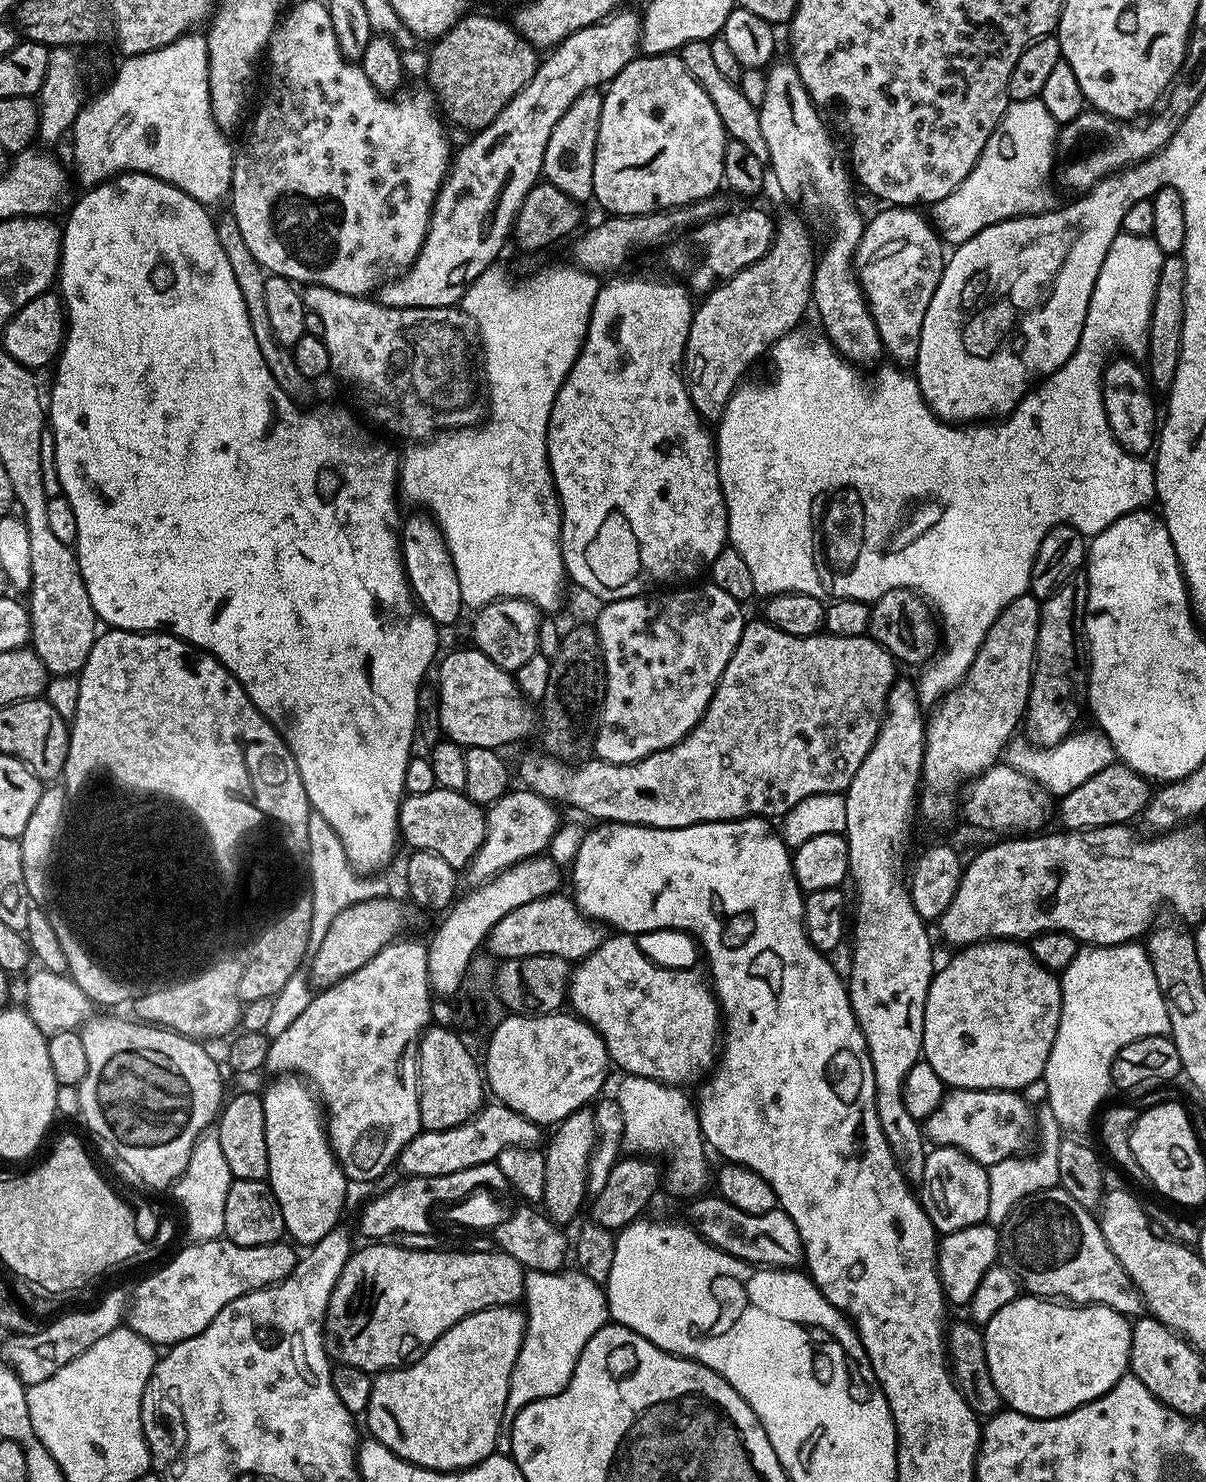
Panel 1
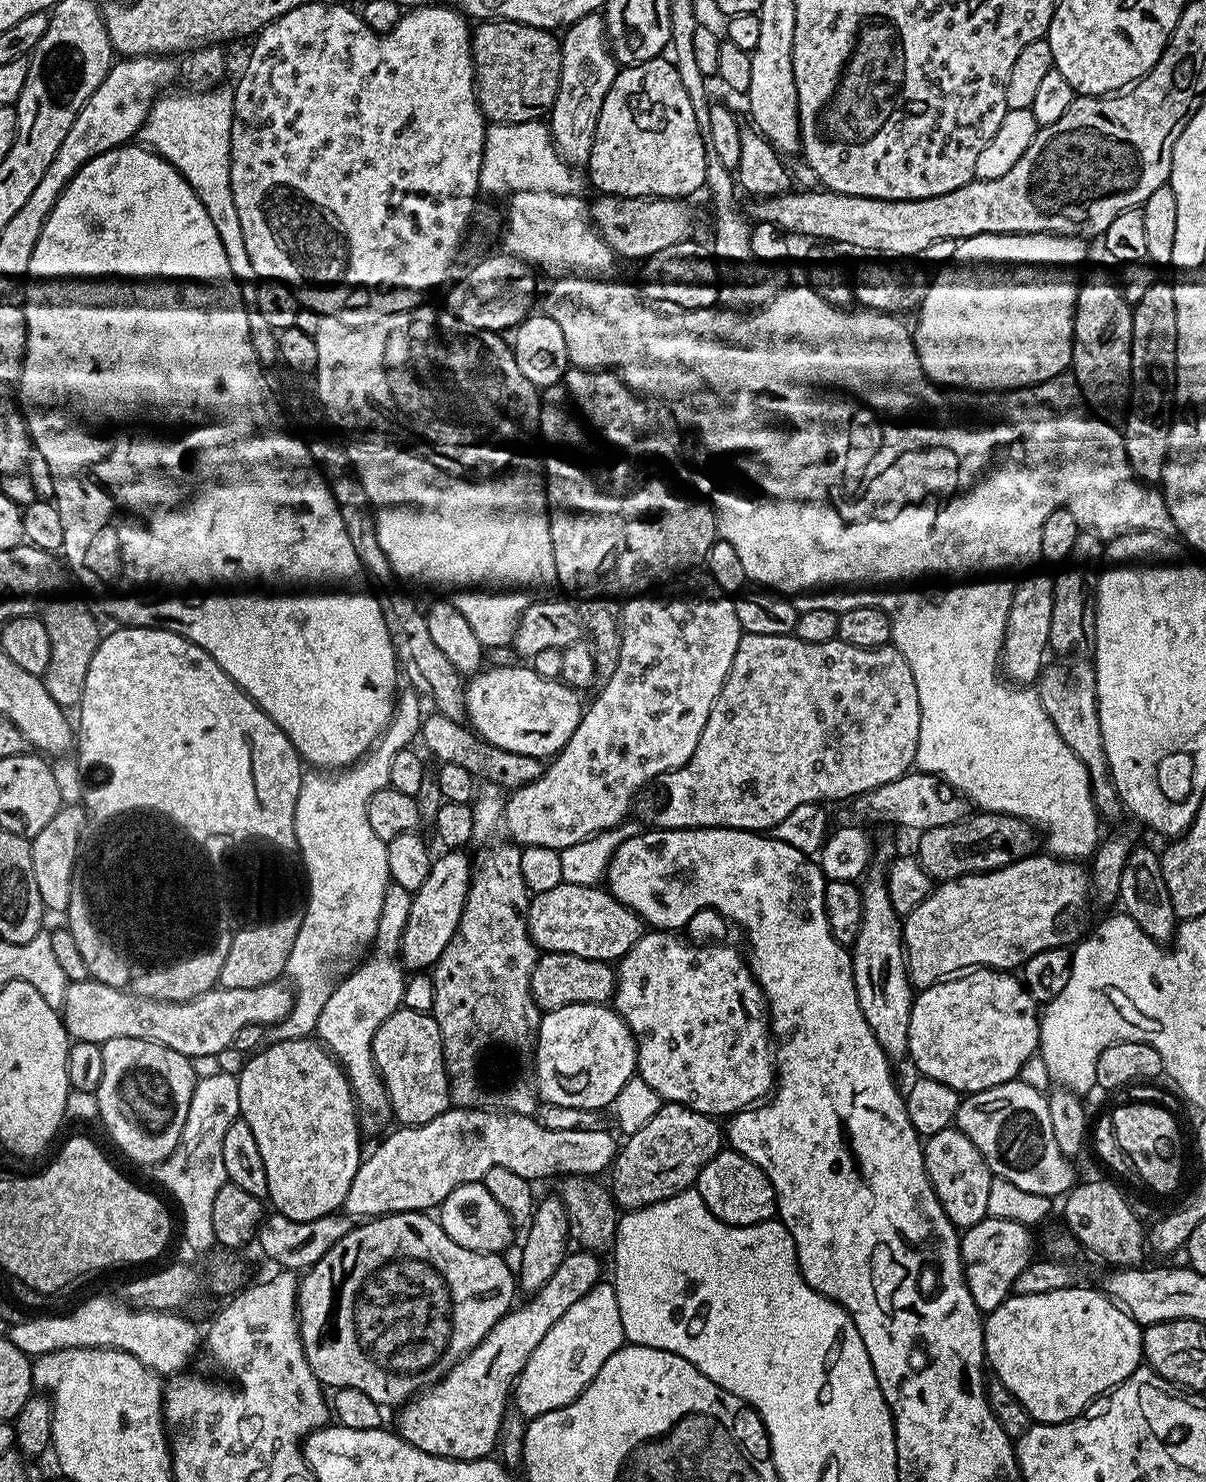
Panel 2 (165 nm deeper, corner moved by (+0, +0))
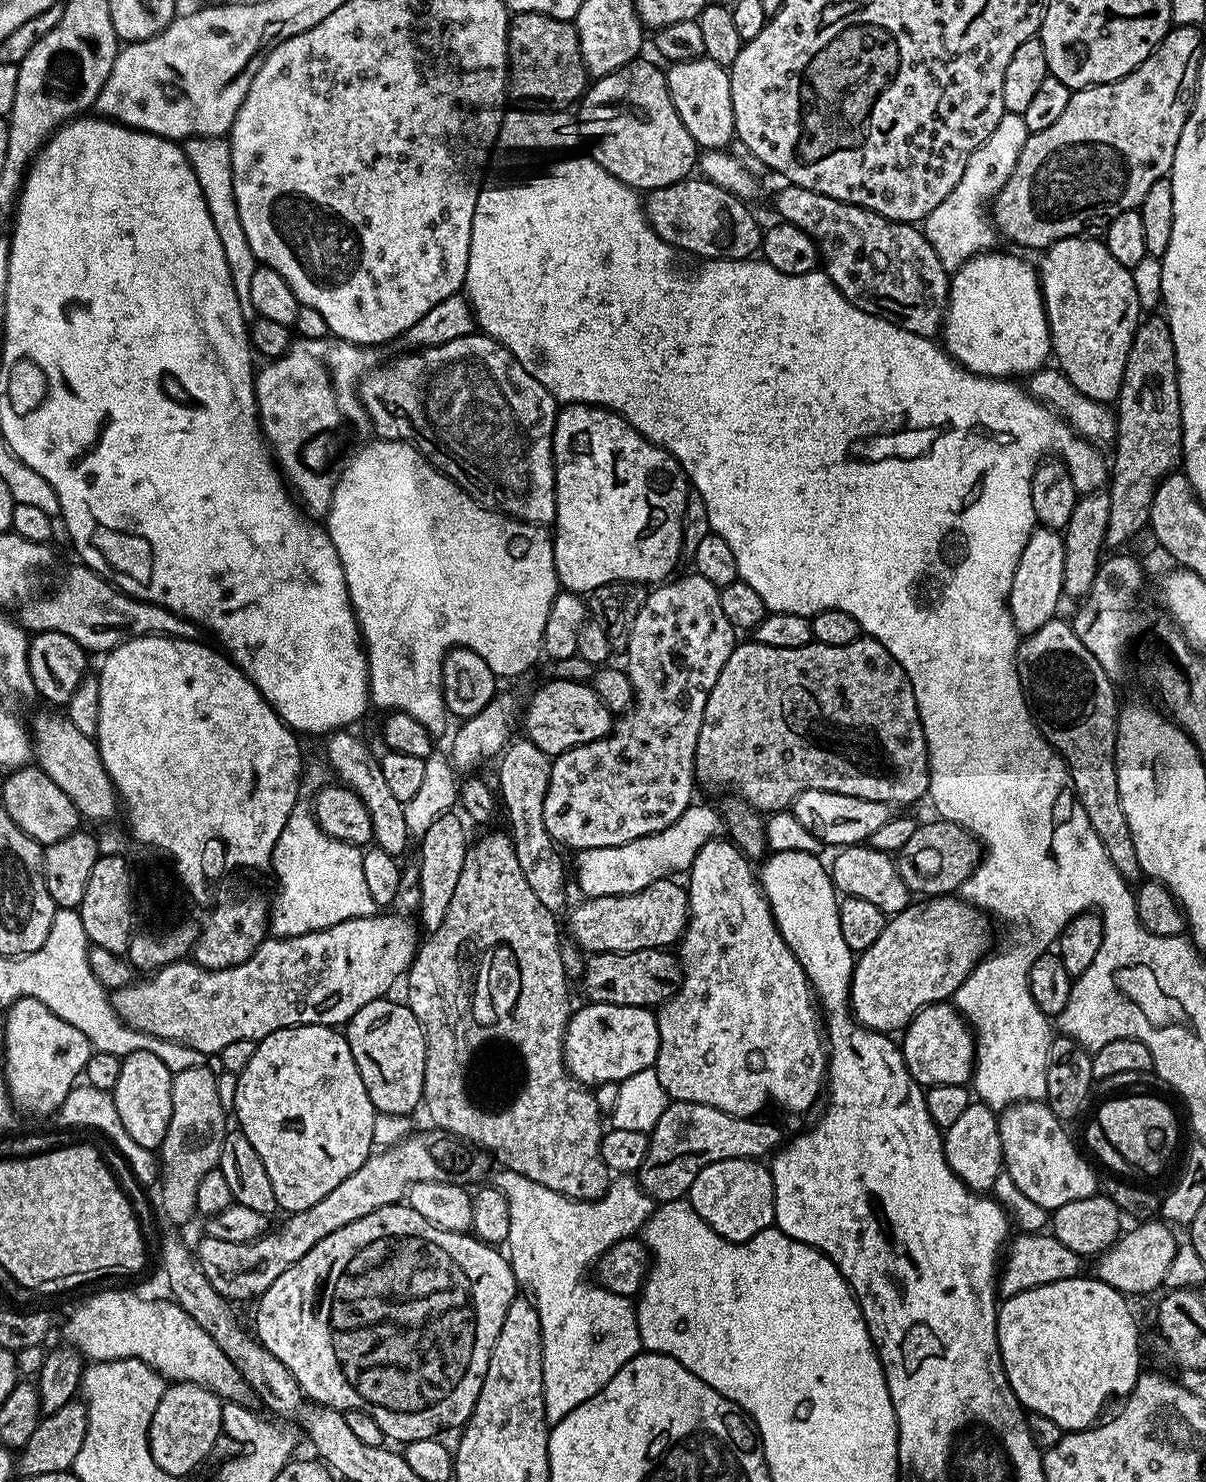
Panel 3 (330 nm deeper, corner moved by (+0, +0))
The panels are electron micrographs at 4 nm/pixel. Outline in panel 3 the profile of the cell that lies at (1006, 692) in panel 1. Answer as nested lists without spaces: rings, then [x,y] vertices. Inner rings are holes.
[[[1037,527],[1018,558],[1018,570],[1014,570],[1014,582],[1008,595],[1008,609],[1017,633],[1027,634],[1042,630],[1046,622],[1056,615],[1056,607],[1064,596],[1064,537],[1055,528]]]

